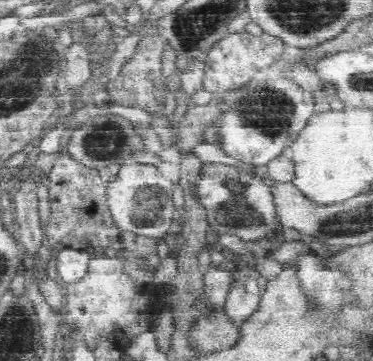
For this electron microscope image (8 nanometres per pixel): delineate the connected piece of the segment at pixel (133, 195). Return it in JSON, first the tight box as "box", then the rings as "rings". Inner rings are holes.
{"box":[108,162,173,240],"rings":[[[130,162],[126,166],[127,169],[121,167],[108,186],[108,206],[112,218],[122,230],[161,240],[164,234],[168,234],[173,182],[162,176],[154,165]]]}

